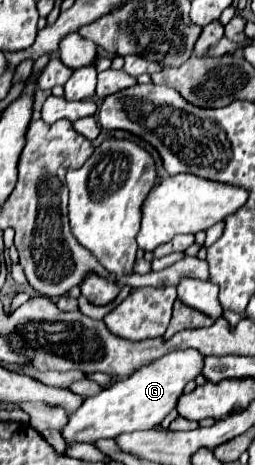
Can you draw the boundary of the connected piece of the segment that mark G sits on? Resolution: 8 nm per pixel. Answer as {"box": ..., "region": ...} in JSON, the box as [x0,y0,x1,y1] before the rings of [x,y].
{"box":[61,350,205,442],"region":[[[175,350],[133,376],[117,380],[109,388],[103,388],[101,394],[85,398],[81,408],[75,414],[69,414],[69,422],[61,432],[63,438],[67,442],[95,442],[97,438],[115,438],[123,432],[151,430],[177,406],[185,384],[201,374],[203,362],[205,356],[197,350]]]}

